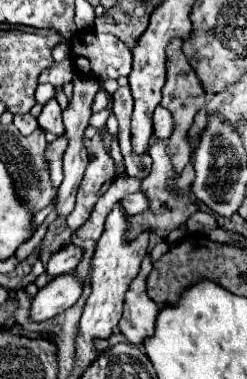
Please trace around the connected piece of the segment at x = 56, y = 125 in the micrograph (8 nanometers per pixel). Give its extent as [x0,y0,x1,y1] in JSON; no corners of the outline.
[38,99,64,137]

